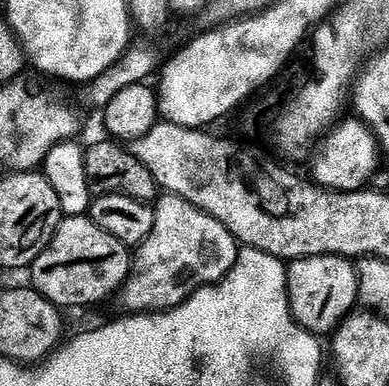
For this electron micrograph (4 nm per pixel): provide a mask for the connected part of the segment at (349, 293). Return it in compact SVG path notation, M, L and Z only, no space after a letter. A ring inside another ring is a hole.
M338 254L298 258L288 263L287 269L289 306L293 309L293 319L310 334L328 335L340 326L344 318L354 313L360 290L357 267L350 259L341 258Z

